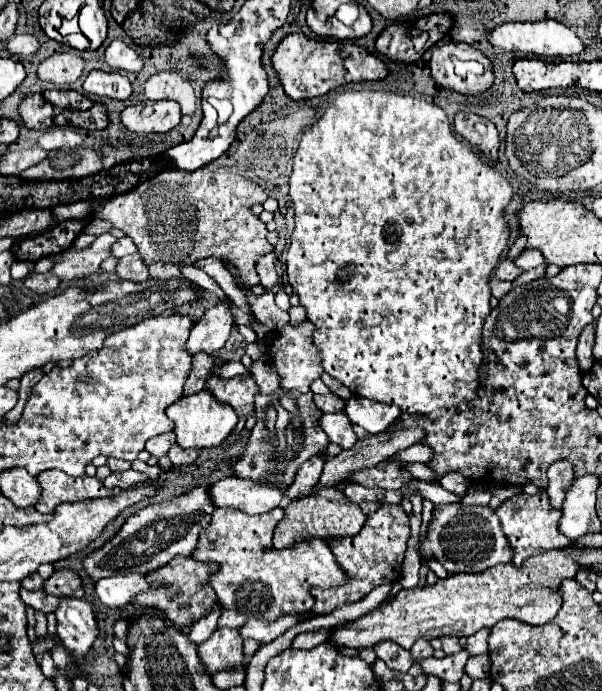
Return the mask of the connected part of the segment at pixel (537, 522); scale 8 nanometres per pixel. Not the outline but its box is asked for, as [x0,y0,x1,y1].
[495,492,571,564]

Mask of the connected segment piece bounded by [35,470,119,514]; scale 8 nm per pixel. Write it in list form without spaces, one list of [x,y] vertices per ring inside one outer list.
[[[47,470],[41,476],[37,476],[37,480],[41,484],[41,498],[35,504],[35,508],[41,514],[51,514],[63,502],[107,498],[119,492],[119,490],[107,490],[97,478],[89,478],[85,474],[79,478],[71,478],[59,470]]]

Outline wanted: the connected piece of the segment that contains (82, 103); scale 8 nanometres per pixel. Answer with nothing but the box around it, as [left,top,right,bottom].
[43,90,93,110]

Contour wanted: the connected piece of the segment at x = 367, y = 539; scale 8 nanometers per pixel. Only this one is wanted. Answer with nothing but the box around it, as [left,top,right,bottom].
[311,502,411,614]

